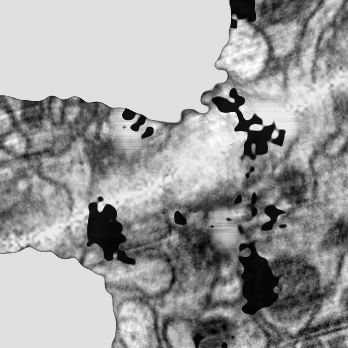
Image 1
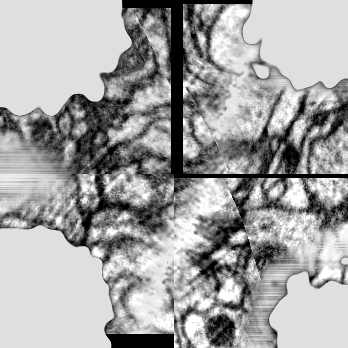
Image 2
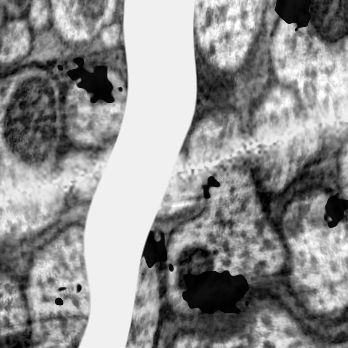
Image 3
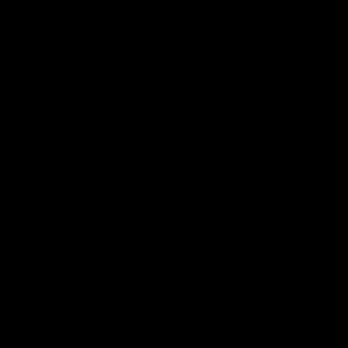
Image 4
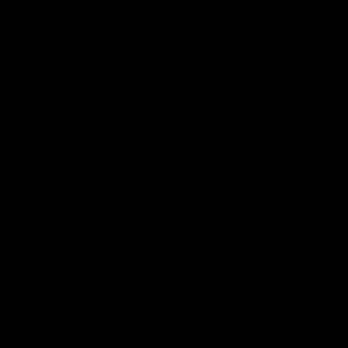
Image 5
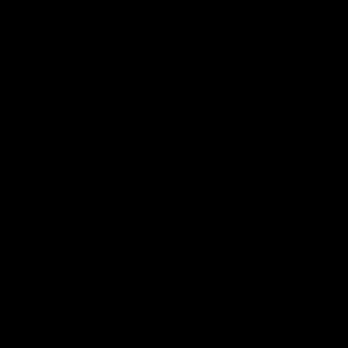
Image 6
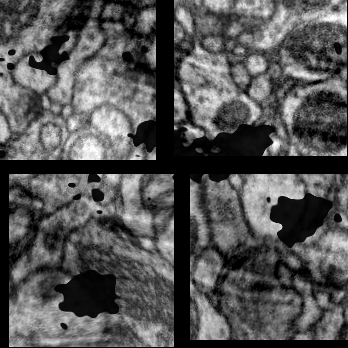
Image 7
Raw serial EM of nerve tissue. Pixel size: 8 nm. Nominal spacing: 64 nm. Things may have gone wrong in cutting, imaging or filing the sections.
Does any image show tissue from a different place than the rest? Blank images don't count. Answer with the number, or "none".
3

